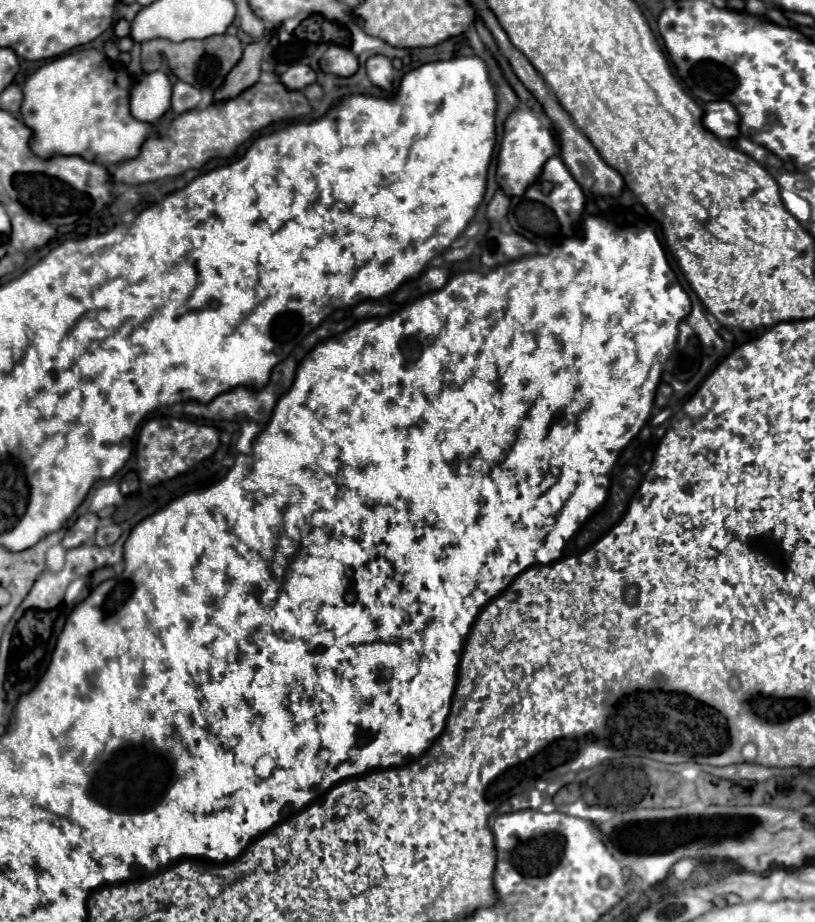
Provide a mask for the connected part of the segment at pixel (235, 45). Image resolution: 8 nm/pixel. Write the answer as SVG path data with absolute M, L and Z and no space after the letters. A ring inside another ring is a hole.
M215 35L215 37L207 37L201 41L183 41L183 43L171 43L165 39L153 41L153 45L157 43L161 55L167 57L169 69L185 83L197 87L205 99L213 95L213 91L225 81L227 73L241 61L243 57L243 43L235 37L235 35Z

